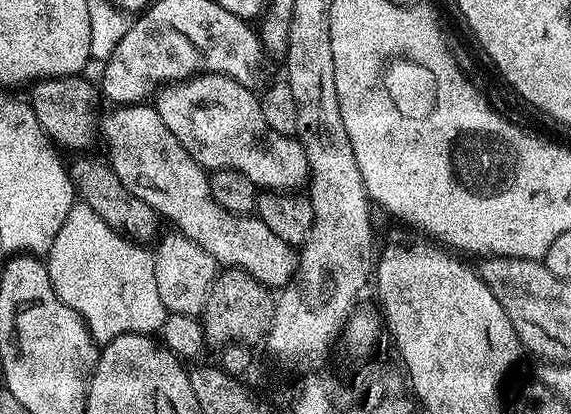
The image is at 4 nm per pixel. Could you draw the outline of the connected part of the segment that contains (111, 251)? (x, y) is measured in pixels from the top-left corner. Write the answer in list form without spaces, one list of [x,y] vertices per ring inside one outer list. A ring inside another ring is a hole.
[[[76,202],[69,209],[69,217],[65,217],[65,225],[57,229],[57,237],[53,237],[53,245],[47,250],[45,262],[49,281],[53,281],[53,289],[57,297],[69,309],[76,311],[86,327],[91,331],[91,338],[102,345],[122,335],[149,335],[162,332],[169,314],[166,305],[161,301],[161,293],[157,293],[157,273],[155,272],[155,256],[147,251],[142,242],[128,239],[119,234],[106,223],[89,205]]]

